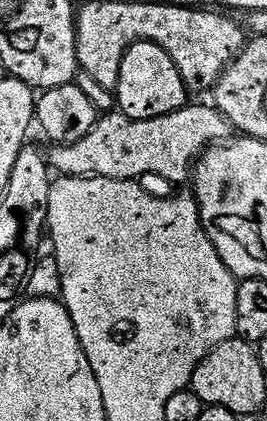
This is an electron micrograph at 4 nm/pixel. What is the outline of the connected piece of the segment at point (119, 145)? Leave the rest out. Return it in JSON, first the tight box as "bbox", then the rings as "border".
{"bbox":[47,104,230,183],"border":[[[185,104],[174,112],[166,112],[153,118],[131,118],[119,112],[101,113],[81,139],[47,147],[49,167],[57,175],[69,178],[140,180],[143,179],[143,174],[157,174],[168,182],[187,183],[196,159],[209,146],[227,139],[230,134],[228,119],[215,105],[207,105]]]}

